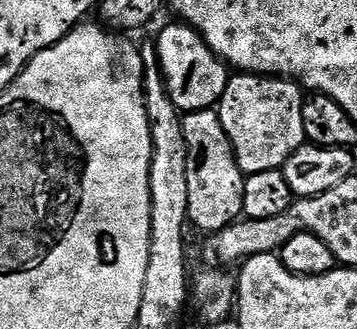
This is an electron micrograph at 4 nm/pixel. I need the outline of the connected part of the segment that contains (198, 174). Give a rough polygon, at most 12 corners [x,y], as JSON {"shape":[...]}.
{"shape":[[216,109],[182,117],[187,208],[208,236],[244,215],[246,175]]}

